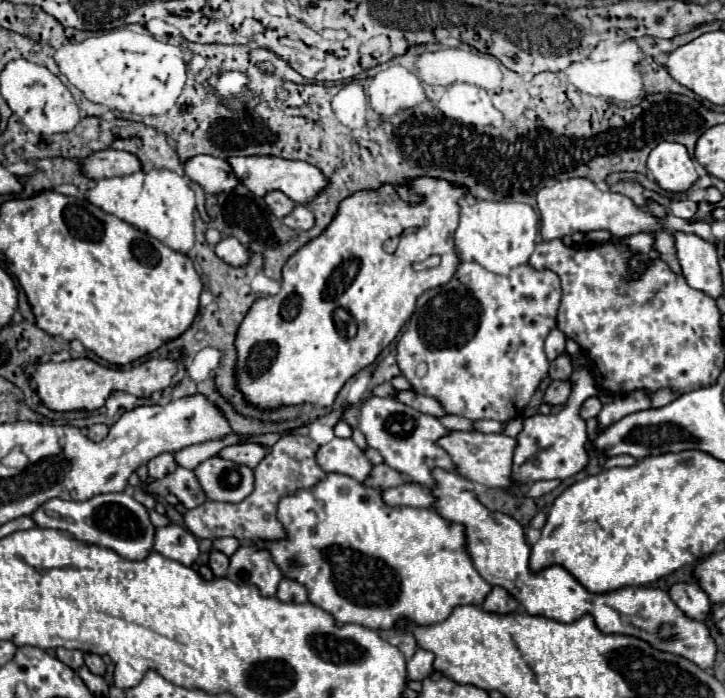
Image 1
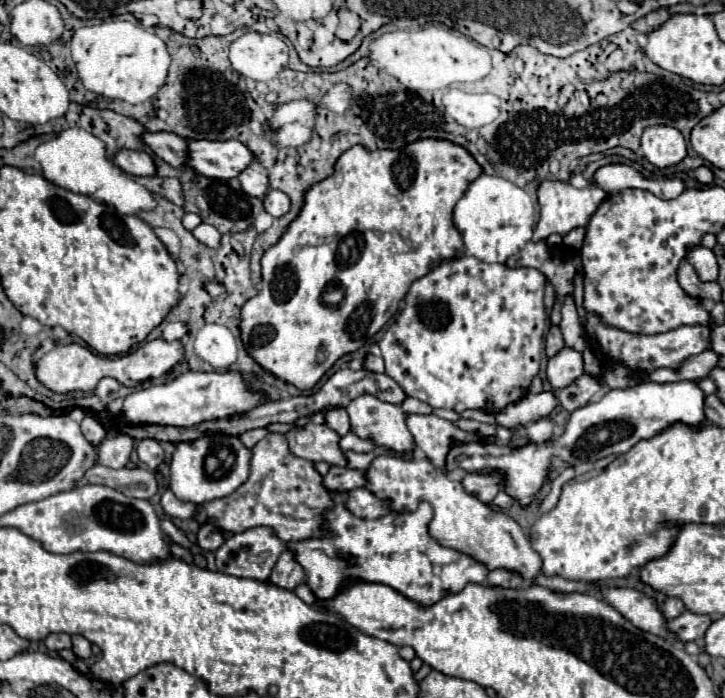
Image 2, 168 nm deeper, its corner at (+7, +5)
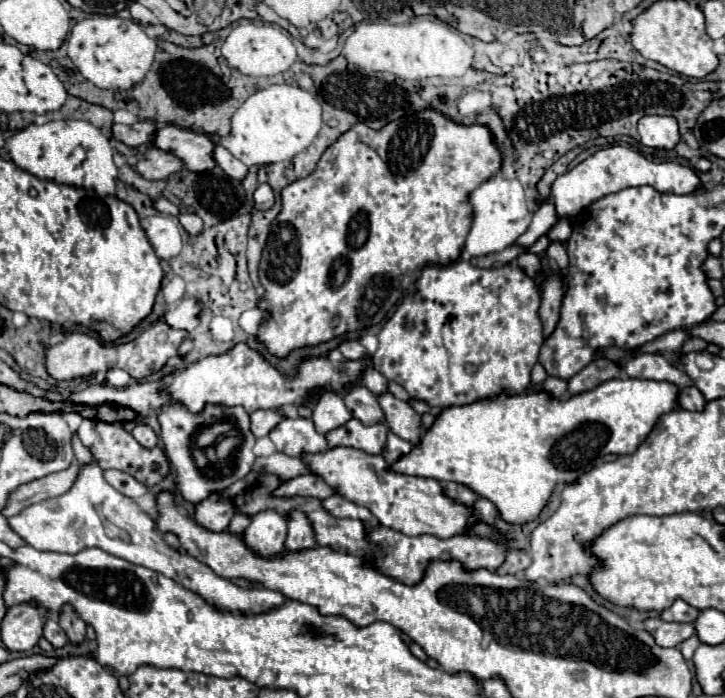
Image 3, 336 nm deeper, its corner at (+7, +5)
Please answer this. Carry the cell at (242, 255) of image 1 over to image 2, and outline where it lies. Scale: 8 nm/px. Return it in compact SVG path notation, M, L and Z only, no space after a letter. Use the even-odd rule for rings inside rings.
M201 223L201 225L193 231L193 235L195 235L203 245L207 245L207 247L211 247L211 249L221 247L221 233L219 233L213 225Z

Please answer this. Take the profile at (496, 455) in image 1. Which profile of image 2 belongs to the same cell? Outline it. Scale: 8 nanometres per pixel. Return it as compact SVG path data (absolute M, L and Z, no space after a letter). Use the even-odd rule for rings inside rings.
M407 415L407 427L415 437L415 445L419 445L419 449L425 451L429 461L443 471L453 445L483 441L479 433L463 431L455 423L437 415Z

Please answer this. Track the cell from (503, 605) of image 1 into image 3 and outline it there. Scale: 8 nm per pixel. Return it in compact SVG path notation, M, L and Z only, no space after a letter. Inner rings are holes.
M509 549L505 563L497 569L497 573L499 575L505 575L505 573L515 575L515 573L527 569L529 565L531 565L531 557L529 557L527 551L523 551L523 549Z

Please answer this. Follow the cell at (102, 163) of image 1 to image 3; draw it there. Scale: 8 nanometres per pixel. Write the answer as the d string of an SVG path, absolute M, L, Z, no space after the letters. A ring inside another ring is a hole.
M141 149L137 171L145 179L167 179L173 173L179 173L185 165L175 155L169 155L161 149Z

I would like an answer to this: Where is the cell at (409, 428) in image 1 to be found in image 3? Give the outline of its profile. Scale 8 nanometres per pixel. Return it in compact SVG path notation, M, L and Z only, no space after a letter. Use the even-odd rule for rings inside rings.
M361 385L349 387L349 391L343 393L343 401L351 411L351 415L363 423L371 425L371 423L381 423L385 419L375 395L367 387Z

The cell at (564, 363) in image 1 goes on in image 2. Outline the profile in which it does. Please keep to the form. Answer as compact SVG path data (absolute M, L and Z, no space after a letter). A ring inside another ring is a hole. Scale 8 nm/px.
M551 327L549 333L547 333L547 357L553 357L557 355L557 351L561 351L561 347L565 347L563 343L563 337L561 337L561 329L559 327Z

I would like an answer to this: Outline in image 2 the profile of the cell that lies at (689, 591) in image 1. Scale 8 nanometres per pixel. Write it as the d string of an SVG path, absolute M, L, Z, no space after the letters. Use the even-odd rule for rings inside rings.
M667 597L665 605L663 605L663 613L667 619L675 619L677 615L681 615L685 611L685 603L677 597Z

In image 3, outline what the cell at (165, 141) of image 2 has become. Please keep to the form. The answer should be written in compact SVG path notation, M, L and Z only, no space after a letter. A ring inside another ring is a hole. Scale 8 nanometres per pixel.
M137 121L137 123L131 123L131 125L123 125L123 123L113 123L111 131L113 131L113 137L133 149L139 149L141 145L149 147L151 141L153 141L153 131L155 131L155 123L149 123L149 121Z

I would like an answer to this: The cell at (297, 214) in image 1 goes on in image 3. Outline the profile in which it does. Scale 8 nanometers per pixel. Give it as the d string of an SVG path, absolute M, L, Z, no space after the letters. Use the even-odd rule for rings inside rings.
M263 183L263 185L259 185L259 187L255 189L253 199L255 199L255 209L259 209L259 211L269 209L269 207L273 205L273 201L275 201L273 191L271 191L271 187L269 187L267 183Z

